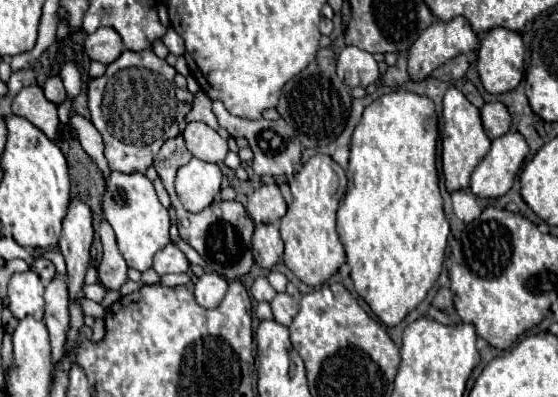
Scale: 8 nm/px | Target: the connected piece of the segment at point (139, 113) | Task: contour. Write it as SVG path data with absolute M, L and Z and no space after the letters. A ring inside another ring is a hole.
M124 50L116 62L108 64L104 76L88 82L92 124L104 138L104 154L110 170L126 174L146 172L160 146L168 138L178 136L180 120L190 110L192 94L178 90L174 76L176 70L166 60L160 60L152 50Z

